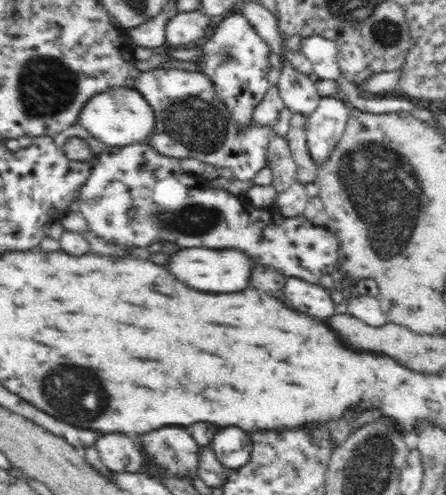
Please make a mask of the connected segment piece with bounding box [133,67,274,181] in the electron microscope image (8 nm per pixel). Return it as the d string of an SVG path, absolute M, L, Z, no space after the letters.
M164 67L142 71L134 79L136 89L148 101L155 114L154 134L148 144L160 154L172 158L196 158L200 162L212 164L216 168L232 168L233 178L240 180L252 180L257 172L260 172L267 164L267 146L269 139L274 136L269 126L251 126L247 128L238 126L228 107L215 97L213 82L200 71L189 72L184 69Z

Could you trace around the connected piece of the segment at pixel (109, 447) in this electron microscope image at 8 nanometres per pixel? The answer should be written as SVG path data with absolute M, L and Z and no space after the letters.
M102 434L94 446L102 464L113 473L130 474L144 470L144 458L131 434Z

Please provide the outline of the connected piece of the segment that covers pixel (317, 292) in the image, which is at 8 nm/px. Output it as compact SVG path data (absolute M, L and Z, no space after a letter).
M287 277L284 294L292 308L302 310L316 318L328 318L334 313L335 304L330 299L330 292L323 286L306 282L301 278Z

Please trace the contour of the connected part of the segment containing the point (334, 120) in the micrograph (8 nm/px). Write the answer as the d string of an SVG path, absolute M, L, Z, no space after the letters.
M320 97L318 106L307 116L306 146L316 166L331 155L345 134L349 116L348 102L336 97Z

